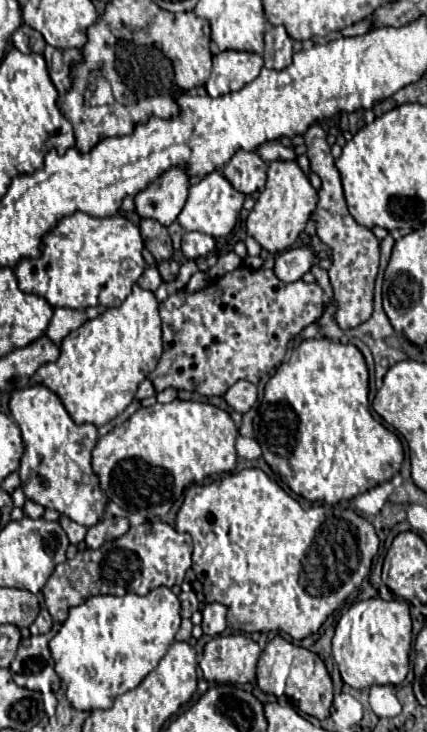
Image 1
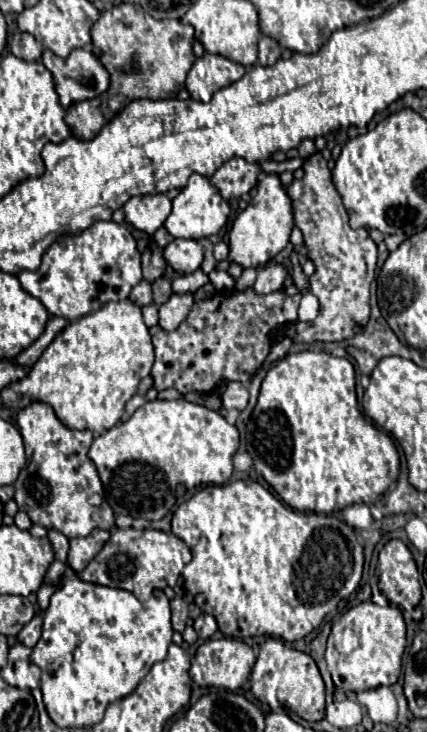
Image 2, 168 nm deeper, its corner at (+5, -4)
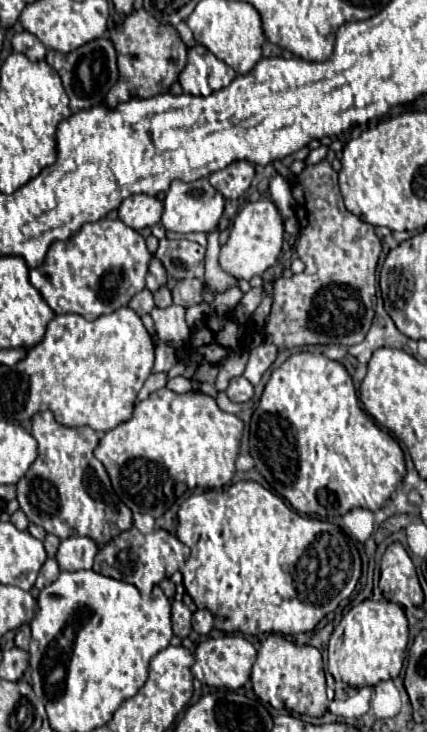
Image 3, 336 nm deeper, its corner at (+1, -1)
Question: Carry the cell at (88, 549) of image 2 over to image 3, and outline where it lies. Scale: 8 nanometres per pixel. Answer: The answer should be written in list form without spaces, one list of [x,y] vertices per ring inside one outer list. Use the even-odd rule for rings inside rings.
[[[66,538],[60,542],[56,560],[60,570],[90,570],[98,546],[90,538]]]

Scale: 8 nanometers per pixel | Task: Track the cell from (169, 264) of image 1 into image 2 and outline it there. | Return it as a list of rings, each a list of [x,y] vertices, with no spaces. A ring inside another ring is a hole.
[[[164,275],[156,281],[152,281],[152,291],[154,291],[154,303],[162,305],[164,301],[168,301],[168,297],[172,295],[172,285],[170,285],[170,279]]]

